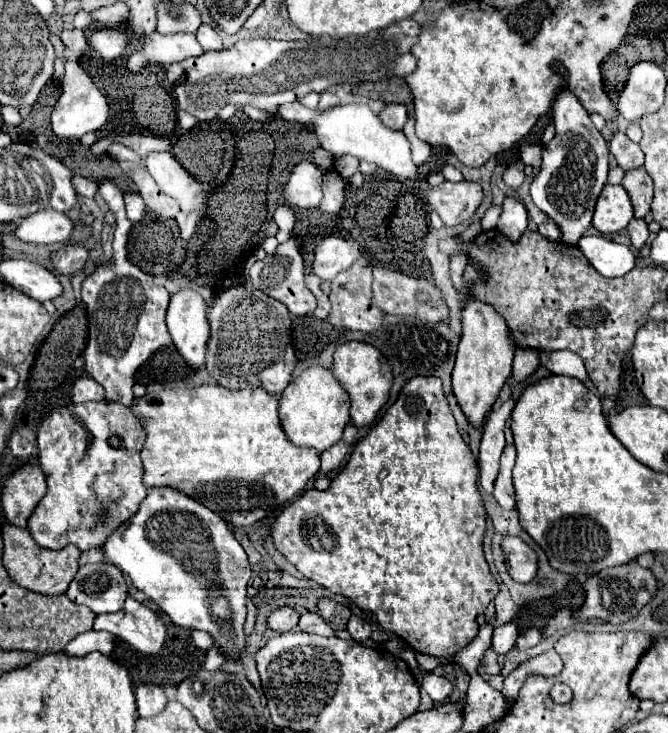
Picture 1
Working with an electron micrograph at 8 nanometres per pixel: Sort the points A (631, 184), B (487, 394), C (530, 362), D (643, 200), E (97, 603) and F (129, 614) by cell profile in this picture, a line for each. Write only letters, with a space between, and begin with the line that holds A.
A D
B
C
E
F

